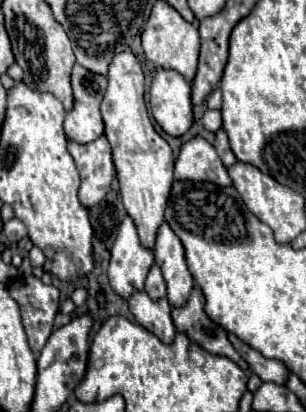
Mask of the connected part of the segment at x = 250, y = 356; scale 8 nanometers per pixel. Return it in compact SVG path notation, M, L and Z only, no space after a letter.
M228 333L228 339L234 345L234 349L240 353L240 357L248 363L250 371L256 373L262 381L272 381L272 383L280 383L280 385L286 383L286 377L288 377L286 365L282 365L276 359L262 357L262 353L258 353L256 349L252 349L244 341L240 341L234 333Z

